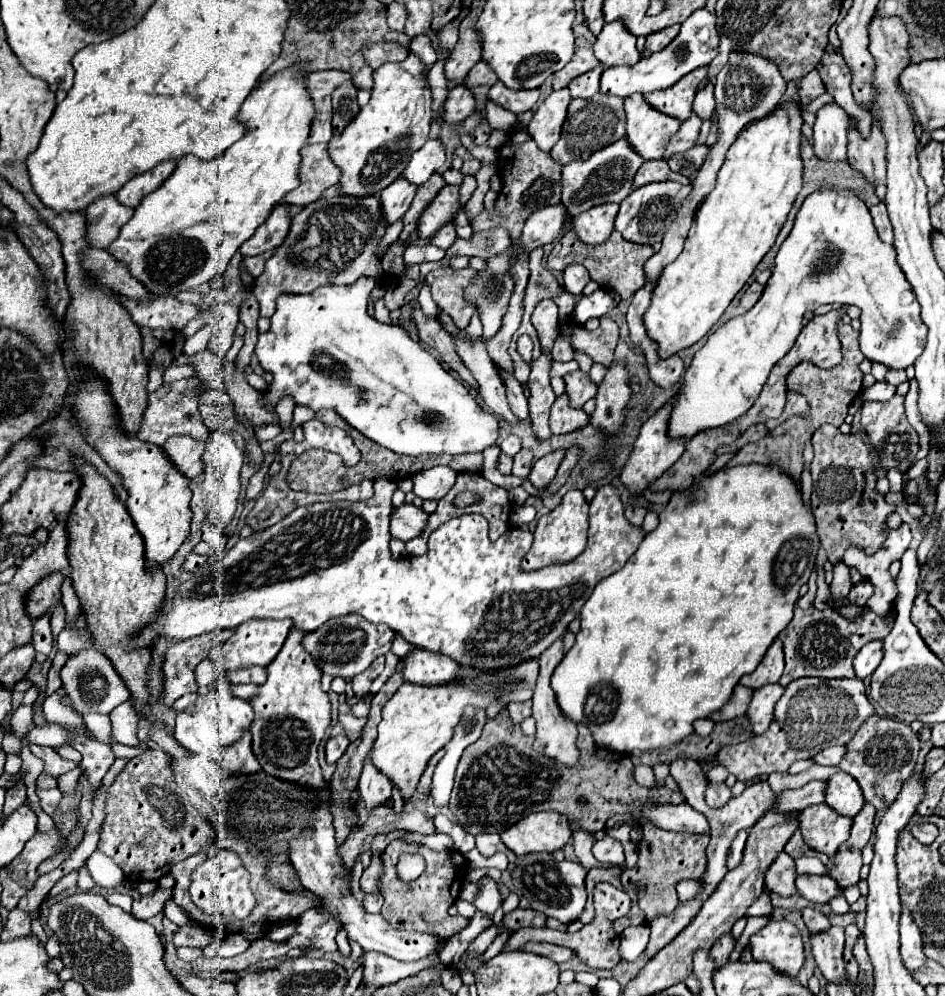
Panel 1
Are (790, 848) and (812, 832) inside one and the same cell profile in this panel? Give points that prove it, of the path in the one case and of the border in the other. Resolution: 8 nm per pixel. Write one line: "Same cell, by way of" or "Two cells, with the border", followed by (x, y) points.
Two cells, with the border (798, 830), (802, 833), (806, 846), (819, 851), (819, 853), (824, 853), (830, 858)

